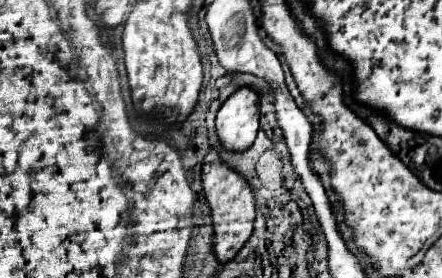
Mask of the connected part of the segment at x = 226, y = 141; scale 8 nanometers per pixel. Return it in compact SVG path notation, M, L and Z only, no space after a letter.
M239 88L217 112L219 142L233 152L245 152L259 130L259 96L249 88Z

